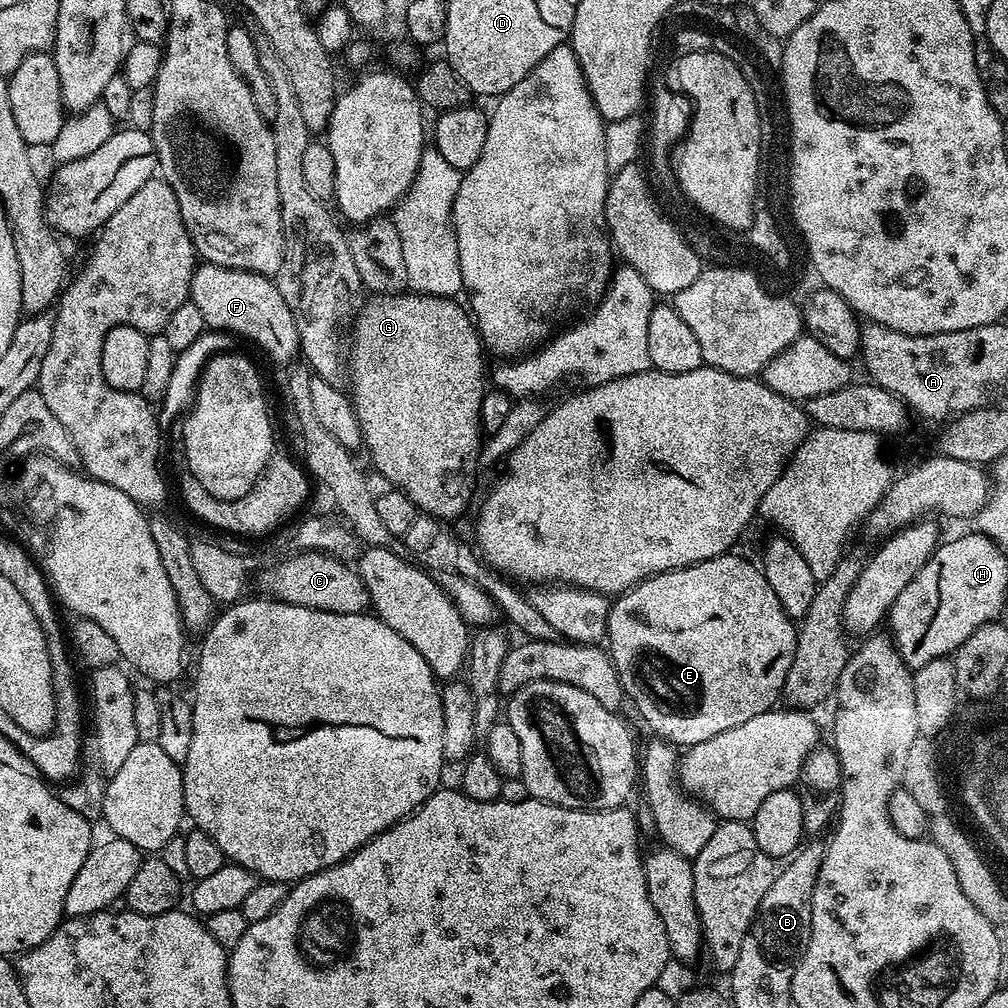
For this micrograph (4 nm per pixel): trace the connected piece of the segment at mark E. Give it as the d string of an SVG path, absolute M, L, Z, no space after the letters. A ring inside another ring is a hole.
M737 554L715 556L706 562L691 564L685 568L671 568L669 572L659 572L656 576L647 576L640 583L619 593L611 601L612 609L608 615L608 634L606 651L612 657L618 670L618 678L624 687L625 697L636 707L636 712L653 728L655 735L668 741L673 746L691 746L698 742L706 742L706 738L714 738L714 734L722 734L722 730L734 730L734 726L742 726L757 714L769 711L775 700L781 699L786 682L786 674L790 674L790 662L794 662L794 646L796 645L797 625L788 617L778 602L778 594L770 590L770 582L766 582L763 571L756 568L748 560Z

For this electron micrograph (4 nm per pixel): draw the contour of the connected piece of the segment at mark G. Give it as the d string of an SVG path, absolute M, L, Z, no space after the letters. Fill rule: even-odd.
M403 290L393 295L373 295L372 301L365 303L359 309L355 317L356 329L352 332L352 356L350 352L350 380L352 376L352 388L350 387L350 399L356 417L360 423L360 438L363 447L368 447L368 456L372 464L389 480L393 489L405 492L414 502L414 506L425 516L433 516L434 519L447 522L456 520L468 508L472 500L472 479L476 476L476 468L480 464L482 451L482 425L480 423L480 411L486 391L486 368L484 372L484 356L486 349L481 341L480 333L476 330L473 317L466 311L463 303L447 296L423 296L421 292Z

